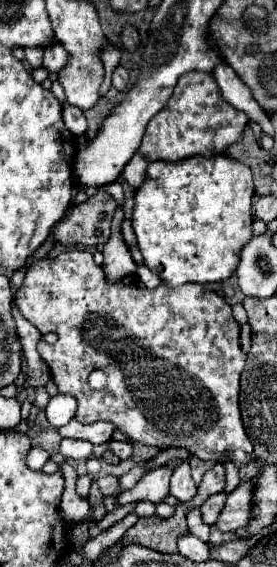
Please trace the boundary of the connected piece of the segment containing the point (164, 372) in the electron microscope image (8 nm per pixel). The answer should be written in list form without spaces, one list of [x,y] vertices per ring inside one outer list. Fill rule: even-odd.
[[[69,249],[29,265],[25,281],[17,291],[17,305],[41,335],[57,335],[53,345],[41,339],[37,351],[47,363],[59,393],[77,399],[75,419],[79,423],[109,421],[131,441],[159,449],[185,447],[199,459],[207,459],[207,453],[217,453],[233,459],[237,467],[251,459],[253,447],[239,415],[239,377],[245,369],[247,353],[239,343],[241,325],[235,321],[231,305],[217,293],[197,283],[179,289],[161,283],[155,289],[147,289],[139,283],[137,275],[111,283],[103,267],[93,261],[91,251]],[[95,369],[107,373],[107,387],[103,391],[93,391],[87,383],[87,375]]]

